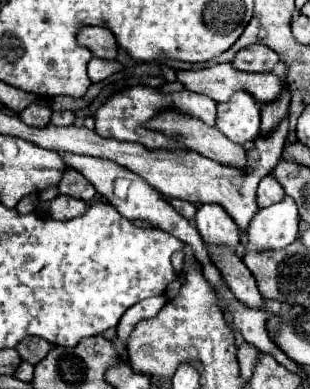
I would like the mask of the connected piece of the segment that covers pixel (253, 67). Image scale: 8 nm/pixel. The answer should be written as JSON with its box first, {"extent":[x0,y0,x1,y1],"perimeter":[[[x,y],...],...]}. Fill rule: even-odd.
{"extent":[232,45,280,73],"perimeter":[[[248,45],[236,53],[232,65],[248,73],[268,73],[276,67],[280,57],[266,45]]]}

